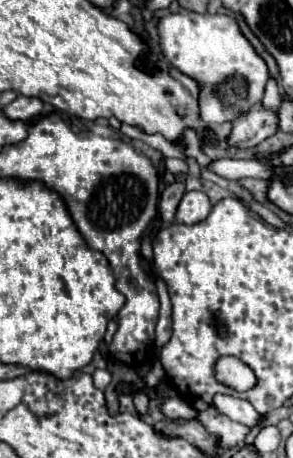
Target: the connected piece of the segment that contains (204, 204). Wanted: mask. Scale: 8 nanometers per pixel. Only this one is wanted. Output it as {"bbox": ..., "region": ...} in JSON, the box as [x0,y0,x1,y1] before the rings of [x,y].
{"bbox":[175,191,211,225],"region":[[[189,191],[183,195],[177,209],[179,211],[175,215],[175,221],[185,223],[185,225],[193,225],[197,221],[203,221],[211,213],[211,203],[203,191]]]}

